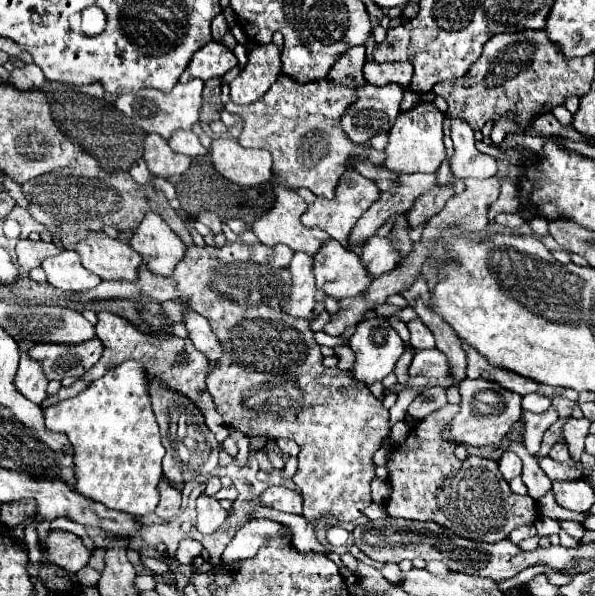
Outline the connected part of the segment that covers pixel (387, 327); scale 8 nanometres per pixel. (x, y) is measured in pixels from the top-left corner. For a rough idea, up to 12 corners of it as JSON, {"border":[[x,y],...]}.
{"border":[[381,316],[349,338],[351,374],[371,386],[393,372],[405,342]]}

